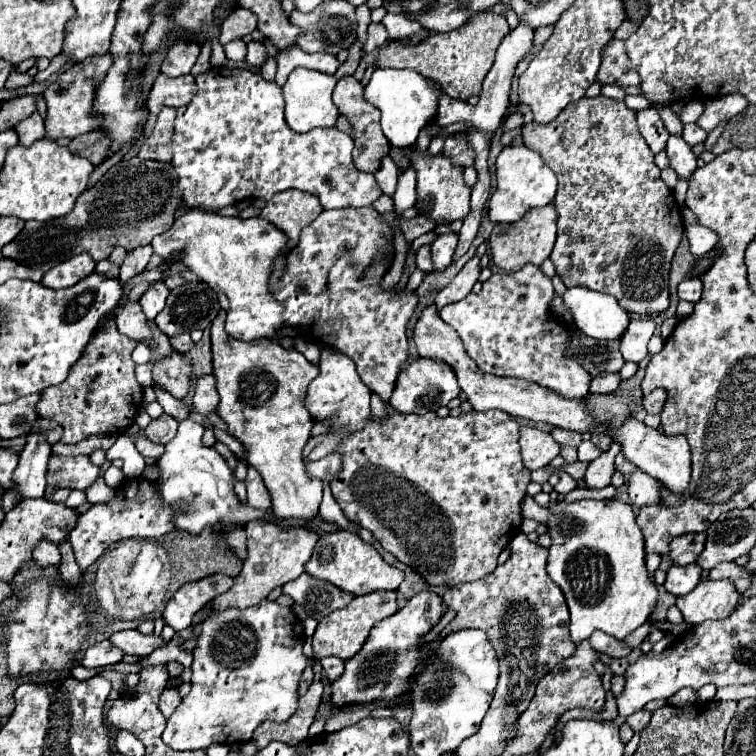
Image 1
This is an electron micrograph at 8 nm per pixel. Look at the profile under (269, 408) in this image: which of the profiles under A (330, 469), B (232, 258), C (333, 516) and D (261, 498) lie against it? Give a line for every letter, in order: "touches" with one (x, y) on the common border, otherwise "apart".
A: touches (309, 475)
B: touches (236, 338)
C: touches (321, 498)
D: touches (264, 484)

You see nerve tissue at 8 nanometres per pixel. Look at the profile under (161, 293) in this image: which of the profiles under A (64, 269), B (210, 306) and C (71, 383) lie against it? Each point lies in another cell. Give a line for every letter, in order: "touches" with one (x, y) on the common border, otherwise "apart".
A: apart
B: touches (163, 307)
C: apart

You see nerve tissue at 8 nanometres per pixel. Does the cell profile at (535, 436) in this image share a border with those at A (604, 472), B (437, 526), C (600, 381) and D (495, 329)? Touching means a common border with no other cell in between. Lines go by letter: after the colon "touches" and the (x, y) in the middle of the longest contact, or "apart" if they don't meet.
A: apart
B: touches (520, 451)
C: apart
D: apart

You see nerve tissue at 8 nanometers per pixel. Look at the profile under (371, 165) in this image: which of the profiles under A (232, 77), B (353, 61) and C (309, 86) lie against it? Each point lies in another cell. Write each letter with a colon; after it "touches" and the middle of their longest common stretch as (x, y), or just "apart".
A: touches (354, 162)
B: touches (345, 75)
C: touches (332, 98)

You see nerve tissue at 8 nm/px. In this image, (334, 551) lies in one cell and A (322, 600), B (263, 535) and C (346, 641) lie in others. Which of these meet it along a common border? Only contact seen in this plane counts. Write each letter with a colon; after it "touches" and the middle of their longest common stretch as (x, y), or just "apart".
A: touches (329, 582)
B: touches (312, 554)
C: touches (375, 591)

